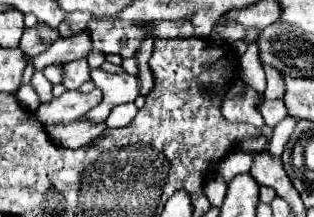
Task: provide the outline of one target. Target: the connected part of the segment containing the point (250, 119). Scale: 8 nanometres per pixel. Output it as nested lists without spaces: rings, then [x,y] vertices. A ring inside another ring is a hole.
[[[249,88],[243,98],[223,100],[223,104],[221,104],[223,118],[229,122],[245,122],[245,124],[253,124],[253,126],[261,128],[263,118],[261,118],[261,112],[257,110],[257,98],[259,98],[259,94],[253,88]]]

